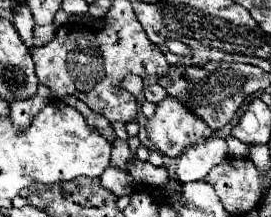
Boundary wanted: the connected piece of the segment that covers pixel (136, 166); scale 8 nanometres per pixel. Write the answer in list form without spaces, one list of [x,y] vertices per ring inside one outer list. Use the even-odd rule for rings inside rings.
[[[128,137],[128,145],[130,145],[130,163],[128,163],[126,169],[134,177],[134,181],[146,183],[146,185],[156,185],[156,187],[166,185],[170,175],[164,167],[154,167],[150,163],[142,163],[136,157],[136,137]]]

